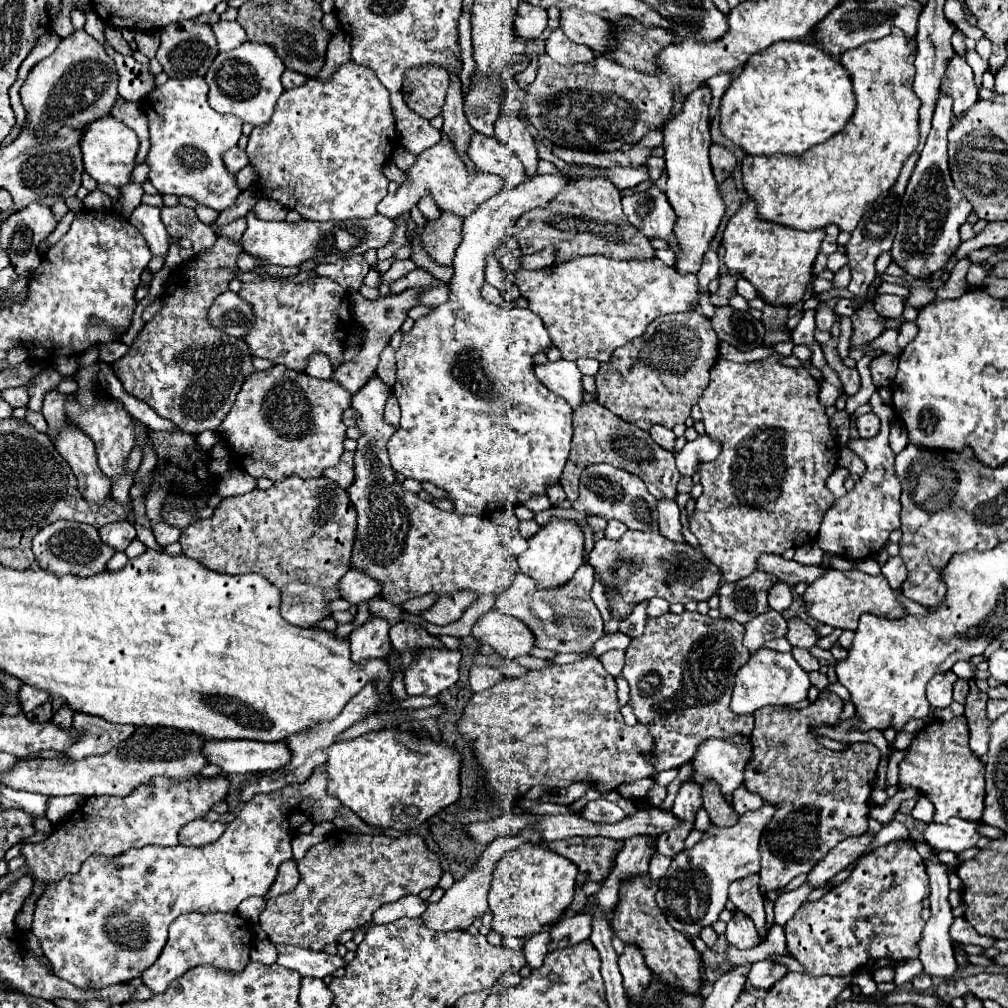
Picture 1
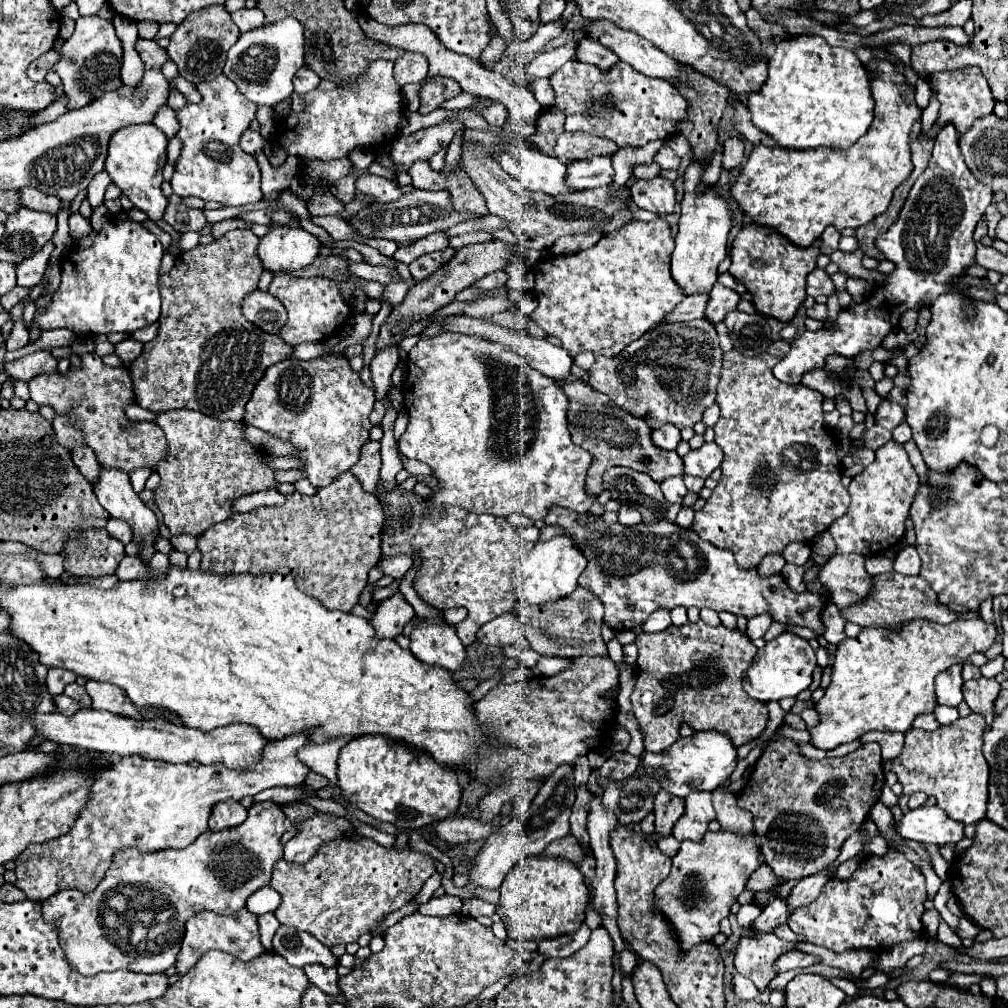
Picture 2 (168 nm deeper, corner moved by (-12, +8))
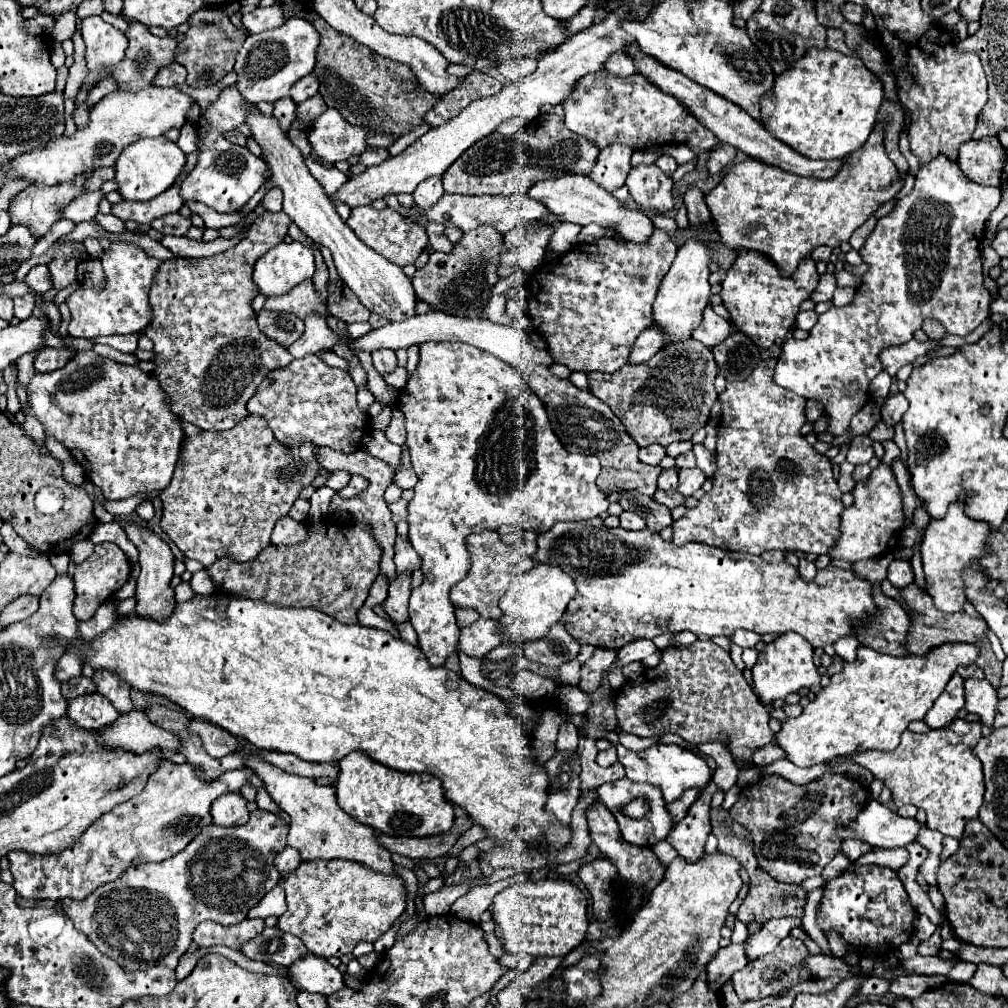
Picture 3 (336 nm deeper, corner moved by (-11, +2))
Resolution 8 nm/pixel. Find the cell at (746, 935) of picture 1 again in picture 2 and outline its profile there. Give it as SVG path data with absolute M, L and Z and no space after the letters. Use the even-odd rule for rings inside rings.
M746 926L742 928L734 966L742 976L750 978L758 990L764 990L776 976L772 968L776 958L792 948L794 942L784 942L774 934L756 932L752 926Z

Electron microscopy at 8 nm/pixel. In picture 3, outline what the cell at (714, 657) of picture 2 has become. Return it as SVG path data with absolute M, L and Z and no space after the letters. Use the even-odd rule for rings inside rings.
M695 640L691 646L683 646L683 648L671 648L671 646L669 646L669 648L663 650L661 654L663 654L663 656L661 656L661 664L659 664L657 668L647 668L639 678L625 682L625 684L617 690L617 728L619 728L621 732L629 732L629 734L635 734L635 736L659 736L659 734L671 732L671 734L681 736L681 738L687 740L689 744L705 744L705 742L719 740L719 742L723 742L725 748L733 754L735 764L737 764L739 768L741 768L743 762L751 762L751 756L753 756L753 752L755 752L757 748L761 748L761 746L773 742L775 734L771 732L771 728L769 728L769 724L767 724L767 722L769 722L769 712L767 712L767 708L761 706L761 702L757 700L757 696L751 692L747 680L745 680L743 674L735 668L731 656L729 656L723 648L719 648L719 646L713 644L711 640Z

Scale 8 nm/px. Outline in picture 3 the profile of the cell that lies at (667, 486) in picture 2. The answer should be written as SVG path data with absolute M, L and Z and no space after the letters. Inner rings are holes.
M669 468L669 470L663 470L659 474L659 488L661 490L675 490L677 488L677 474L679 474L679 468Z

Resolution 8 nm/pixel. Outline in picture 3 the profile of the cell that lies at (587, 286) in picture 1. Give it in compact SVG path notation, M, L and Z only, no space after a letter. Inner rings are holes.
M655 230L655 234L651 236L651 242L649 242L649 244L635 244L635 242L619 244L615 238L611 238L611 240L601 238L601 240L595 242L595 244L577 244L577 246L573 246L569 252L565 252L565 254L553 258L553 260L549 260L547 264L543 264L543 266L539 268L539 272L535 272L533 278L531 278L531 294L529 294L529 300L527 300L527 314L529 314L529 318L533 320L533 330L535 330L539 336L545 338L545 342L547 342L547 352L551 354L553 362L567 366L571 372L581 370L581 372L607 372L607 374L611 374L611 372L617 372L621 366L625 366L627 356L629 356L629 352L631 352L631 348L633 348L635 338L637 338L645 328L651 326L651 306L653 306L657 288L659 288L659 282L663 280L663 276L665 276L667 270L671 268L671 262L673 262L673 258L675 258L675 254L677 254L677 246L675 246L673 238L671 238L667 232L663 232L663 230Z

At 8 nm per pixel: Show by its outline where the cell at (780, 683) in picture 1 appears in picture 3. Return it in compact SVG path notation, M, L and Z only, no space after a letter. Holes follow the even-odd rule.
M785 632L777 636L771 644L767 644L765 650L759 652L757 662L753 666L753 684L765 704L775 698L785 698L791 692L799 692L799 688L803 686L817 686L819 680L821 676L817 672L817 666L813 664L813 646L795 632Z

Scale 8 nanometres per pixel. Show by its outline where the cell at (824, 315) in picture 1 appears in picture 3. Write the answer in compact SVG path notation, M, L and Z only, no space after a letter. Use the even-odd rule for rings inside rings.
M799 312L797 314L797 326L801 330L811 330L817 324L817 312Z

